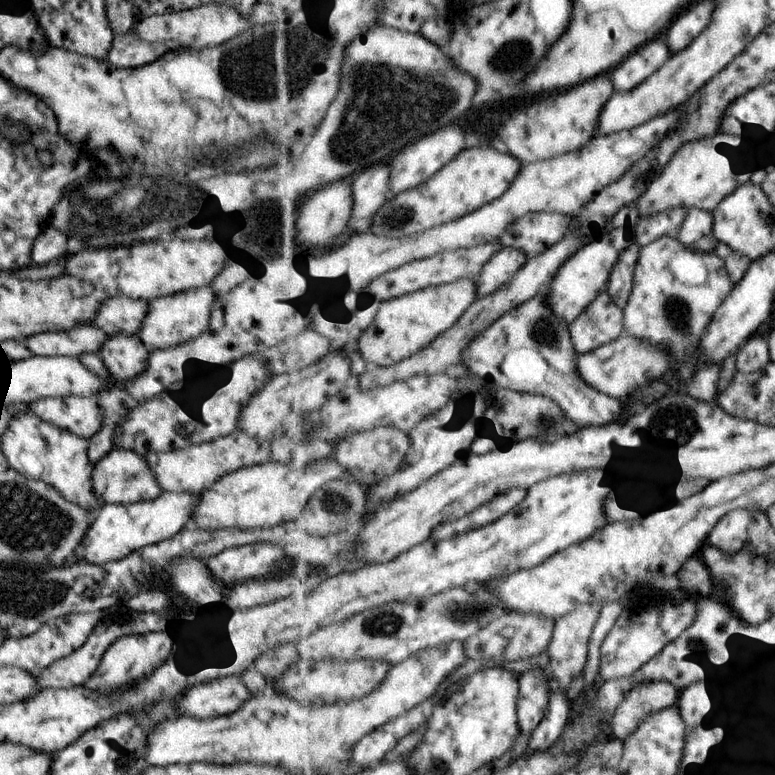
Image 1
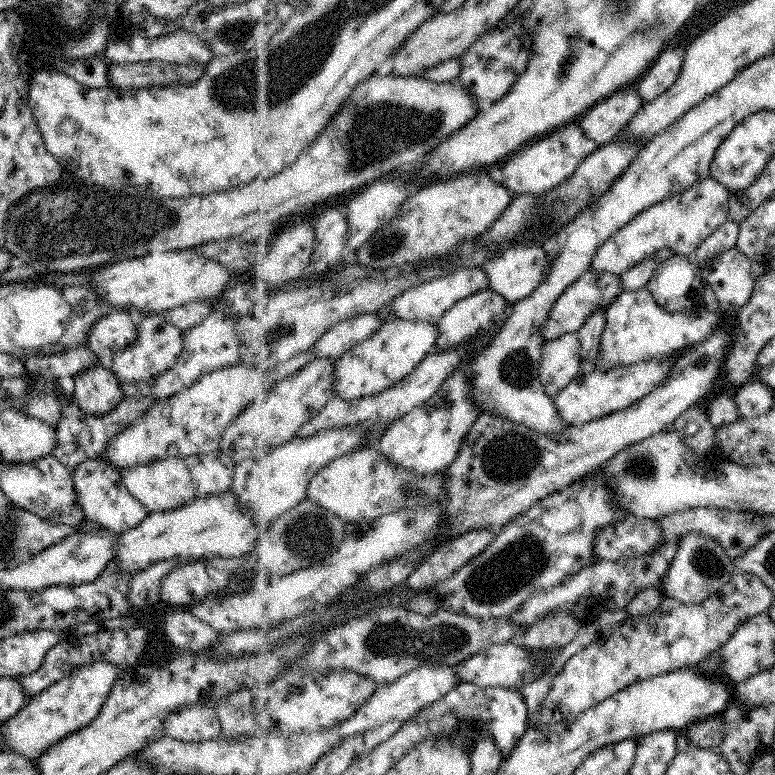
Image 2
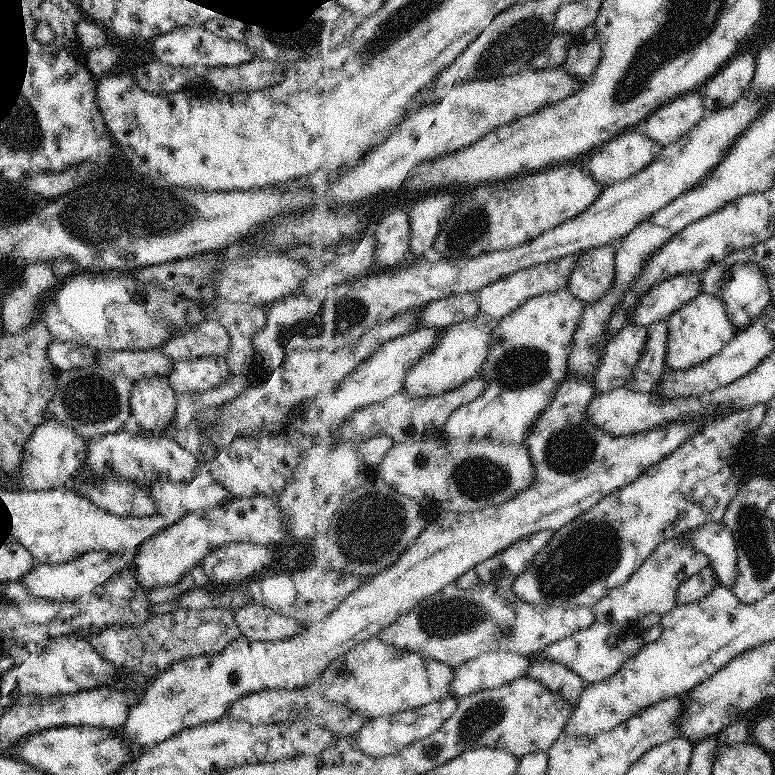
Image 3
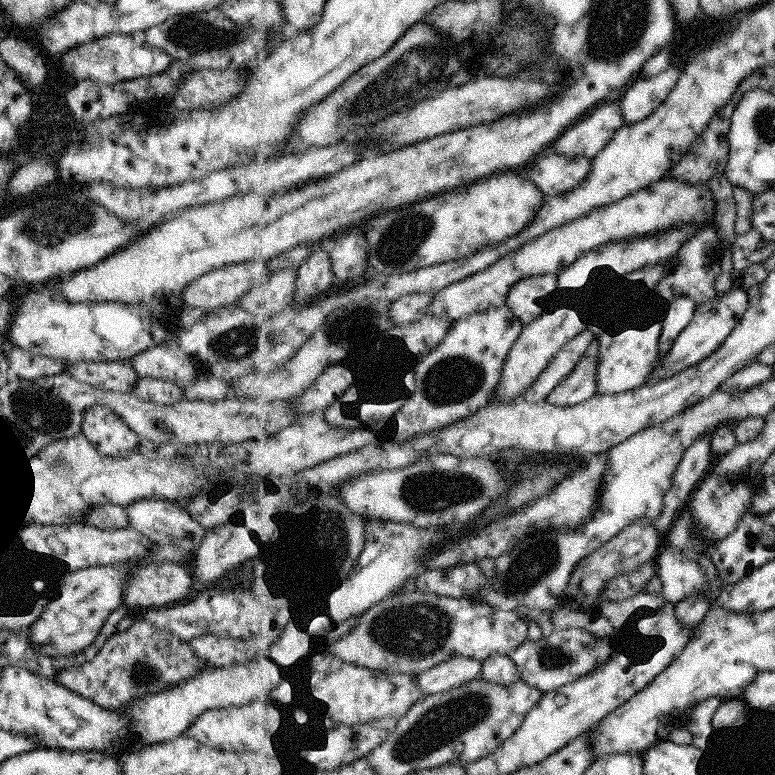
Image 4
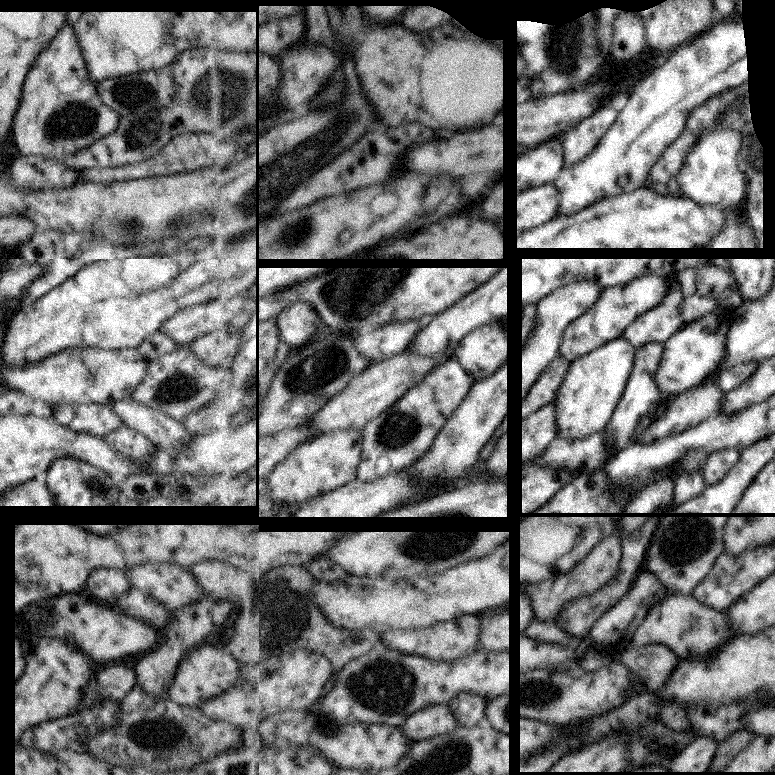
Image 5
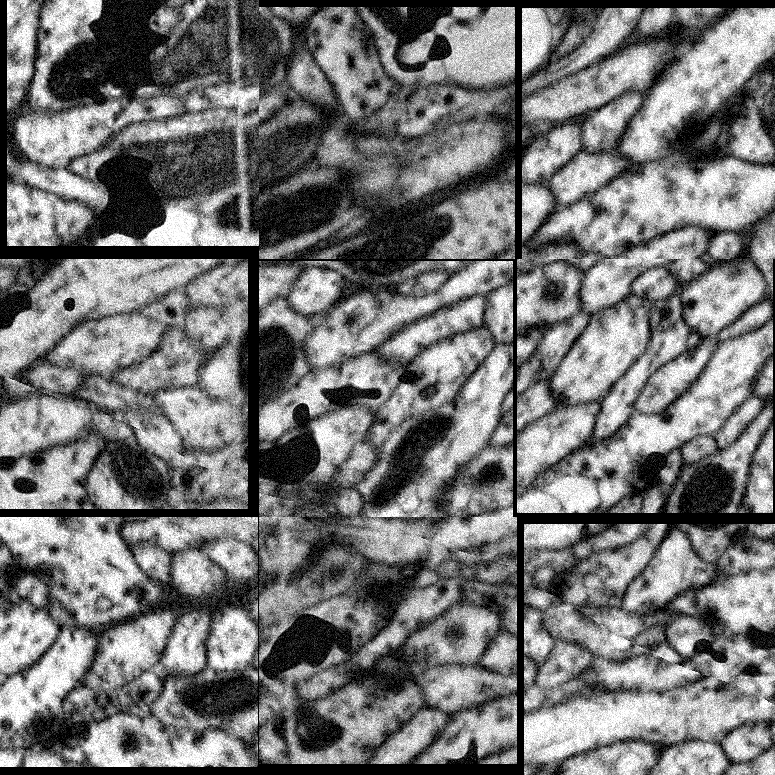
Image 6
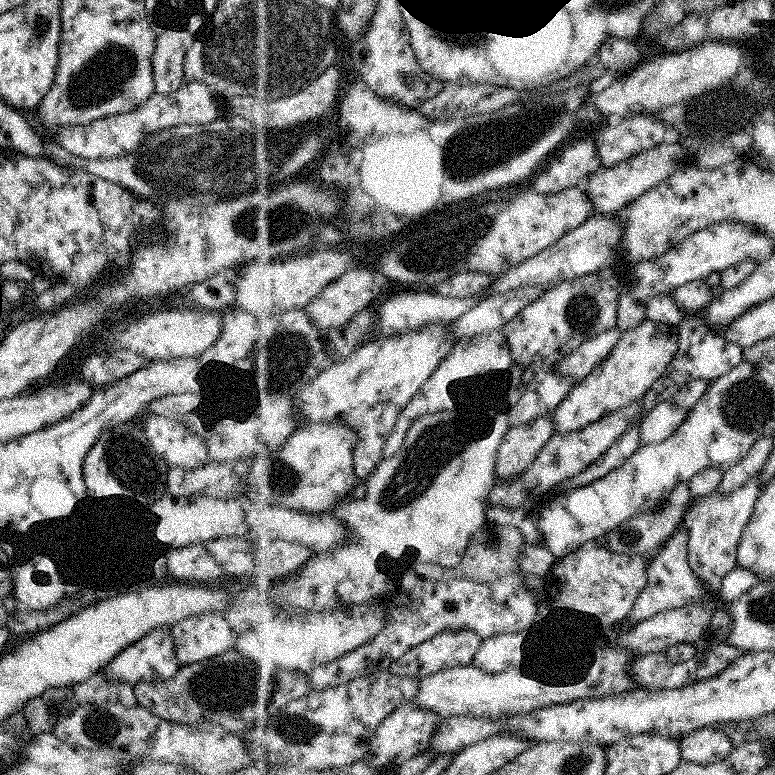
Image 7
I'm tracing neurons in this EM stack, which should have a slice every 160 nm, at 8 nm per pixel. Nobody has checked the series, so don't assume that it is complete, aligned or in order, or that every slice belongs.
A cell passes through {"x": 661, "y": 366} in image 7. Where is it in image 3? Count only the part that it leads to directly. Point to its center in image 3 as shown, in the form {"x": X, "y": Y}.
{"x": 702, "y": 330}

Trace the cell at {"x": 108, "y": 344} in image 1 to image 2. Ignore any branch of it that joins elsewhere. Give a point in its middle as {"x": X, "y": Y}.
{"x": 96, "y": 390}

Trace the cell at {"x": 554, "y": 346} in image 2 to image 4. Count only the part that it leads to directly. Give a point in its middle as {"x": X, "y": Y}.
{"x": 565, "y": 364}

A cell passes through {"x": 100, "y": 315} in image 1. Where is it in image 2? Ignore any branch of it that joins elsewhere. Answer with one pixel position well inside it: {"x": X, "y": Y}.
{"x": 114, "y": 331}

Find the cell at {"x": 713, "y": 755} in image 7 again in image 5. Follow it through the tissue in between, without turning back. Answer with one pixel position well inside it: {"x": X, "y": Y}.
{"x": 695, "y": 762}

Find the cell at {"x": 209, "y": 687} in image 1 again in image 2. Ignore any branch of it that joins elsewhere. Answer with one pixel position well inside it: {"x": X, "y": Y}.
{"x": 187, "y": 725}

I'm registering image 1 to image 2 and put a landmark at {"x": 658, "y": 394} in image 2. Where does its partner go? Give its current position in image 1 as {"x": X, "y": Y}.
{"x": 689, "y": 356}

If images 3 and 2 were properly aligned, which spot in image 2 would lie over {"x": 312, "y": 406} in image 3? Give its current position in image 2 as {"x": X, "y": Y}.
{"x": 248, "y": 424}

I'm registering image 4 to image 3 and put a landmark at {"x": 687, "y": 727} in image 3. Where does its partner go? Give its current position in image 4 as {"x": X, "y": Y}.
{"x": 635, "y": 730}

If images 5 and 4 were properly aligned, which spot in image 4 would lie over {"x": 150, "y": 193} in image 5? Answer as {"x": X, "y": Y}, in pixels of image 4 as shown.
{"x": 193, "y": 135}

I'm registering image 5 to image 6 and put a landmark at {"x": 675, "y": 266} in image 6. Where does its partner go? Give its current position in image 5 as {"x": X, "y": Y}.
{"x": 667, "y": 316}

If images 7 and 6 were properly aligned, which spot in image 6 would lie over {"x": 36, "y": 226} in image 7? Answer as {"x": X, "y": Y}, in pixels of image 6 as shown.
{"x": 19, "y": 233}

